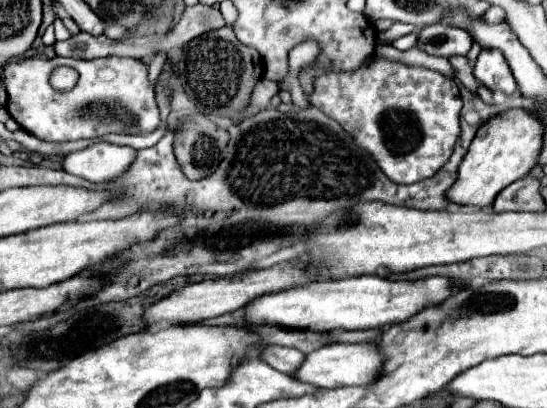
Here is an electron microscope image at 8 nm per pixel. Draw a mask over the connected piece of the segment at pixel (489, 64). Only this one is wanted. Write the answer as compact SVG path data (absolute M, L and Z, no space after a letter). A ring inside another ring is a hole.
M483 49L477 57L473 76L477 84L489 88L489 90L501 90L505 94L513 94L517 90L517 84L513 80L513 74L503 58L503 54L497 49Z

